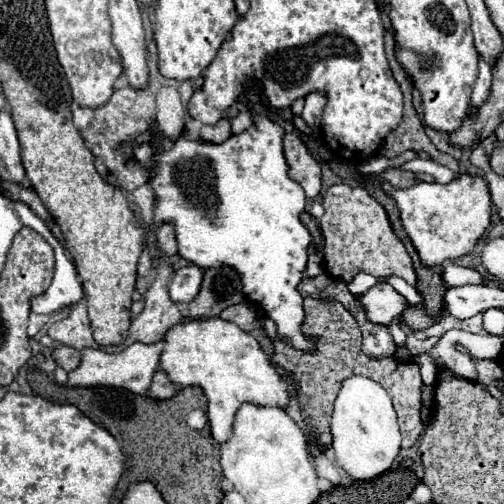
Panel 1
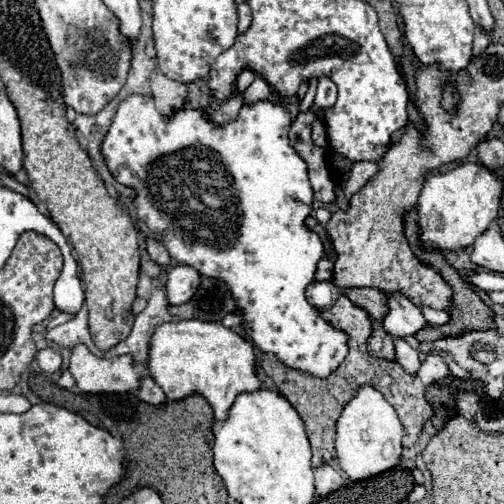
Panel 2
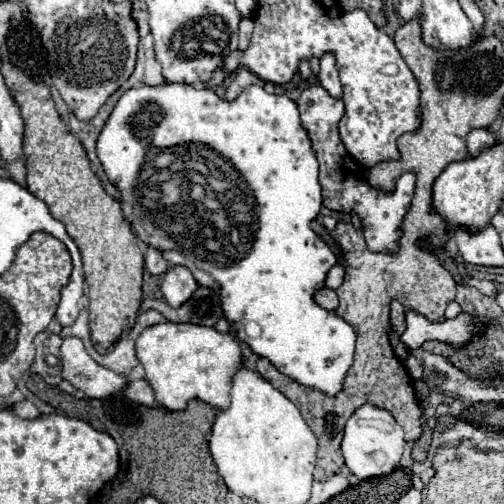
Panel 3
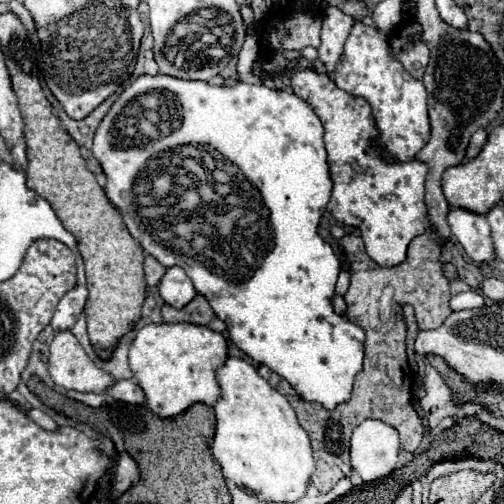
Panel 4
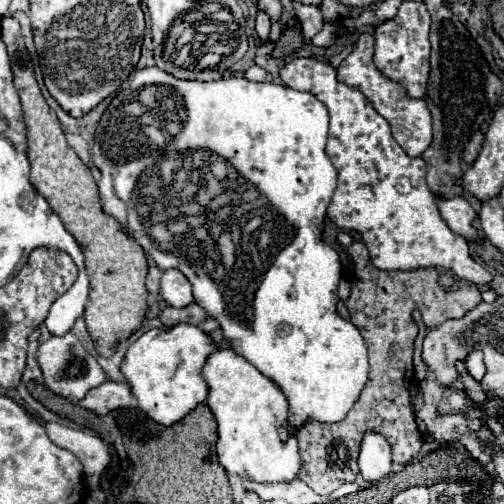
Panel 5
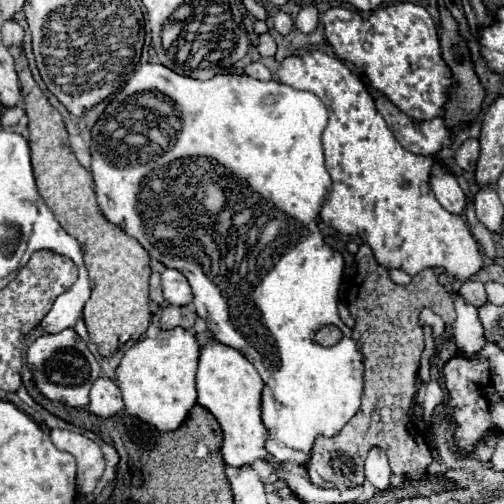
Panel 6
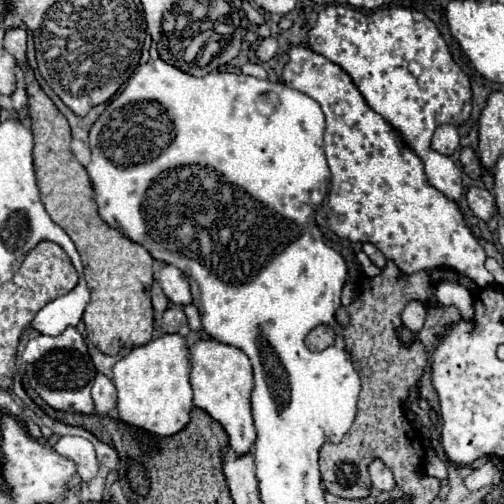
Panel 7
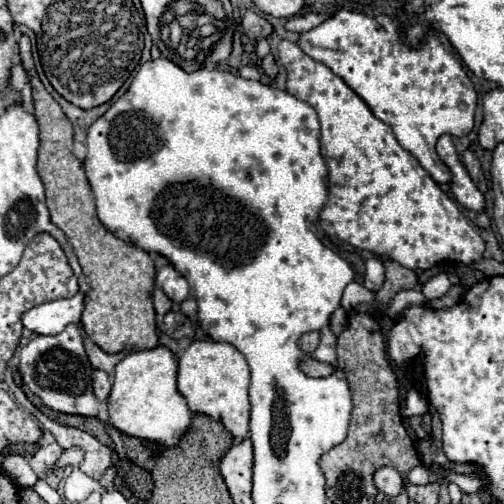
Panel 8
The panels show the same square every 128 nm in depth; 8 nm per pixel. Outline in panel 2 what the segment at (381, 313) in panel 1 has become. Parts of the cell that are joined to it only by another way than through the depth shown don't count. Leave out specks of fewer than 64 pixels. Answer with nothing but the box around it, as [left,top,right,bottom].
[384,294,428,338]

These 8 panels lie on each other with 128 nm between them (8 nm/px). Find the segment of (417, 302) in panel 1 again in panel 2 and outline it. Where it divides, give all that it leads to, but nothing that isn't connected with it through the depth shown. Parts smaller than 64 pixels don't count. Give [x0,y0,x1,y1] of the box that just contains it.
[422,306,450,326]

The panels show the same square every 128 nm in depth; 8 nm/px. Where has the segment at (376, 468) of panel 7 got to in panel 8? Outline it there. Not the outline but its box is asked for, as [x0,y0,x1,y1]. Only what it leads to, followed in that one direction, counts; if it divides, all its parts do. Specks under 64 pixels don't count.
[374,468,404,496]

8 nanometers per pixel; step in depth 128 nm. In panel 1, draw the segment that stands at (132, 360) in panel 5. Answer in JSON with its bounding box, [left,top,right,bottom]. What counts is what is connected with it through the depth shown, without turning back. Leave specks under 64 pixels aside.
[160,318,288,442]

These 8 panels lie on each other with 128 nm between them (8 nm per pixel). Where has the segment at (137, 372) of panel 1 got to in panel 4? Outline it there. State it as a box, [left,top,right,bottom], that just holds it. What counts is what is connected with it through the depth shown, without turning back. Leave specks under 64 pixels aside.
[48,332,114,392]

